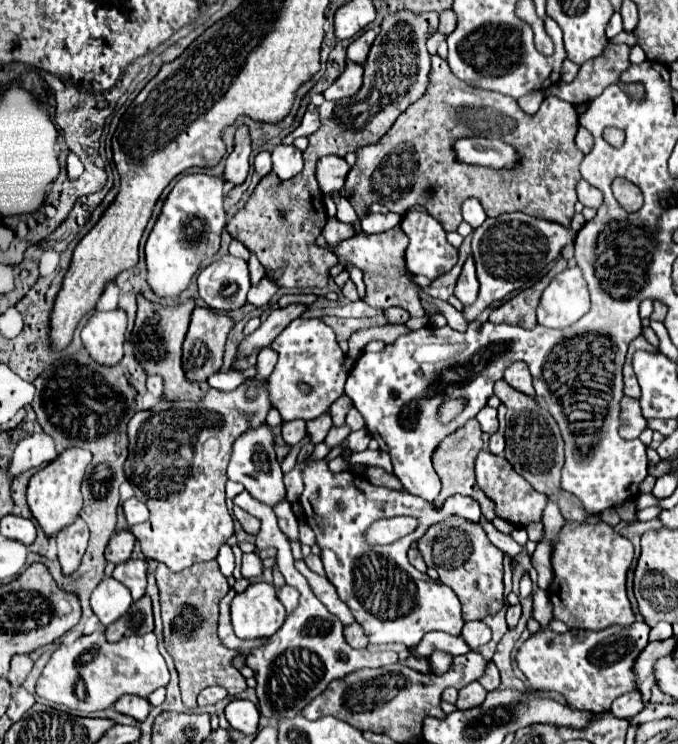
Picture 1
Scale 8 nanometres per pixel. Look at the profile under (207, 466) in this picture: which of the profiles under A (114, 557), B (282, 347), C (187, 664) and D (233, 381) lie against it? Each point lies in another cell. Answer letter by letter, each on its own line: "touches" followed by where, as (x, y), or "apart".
A: touches (133, 534)
B: touches (268, 393)
C: touches (186, 566)
D: touches (234, 388)

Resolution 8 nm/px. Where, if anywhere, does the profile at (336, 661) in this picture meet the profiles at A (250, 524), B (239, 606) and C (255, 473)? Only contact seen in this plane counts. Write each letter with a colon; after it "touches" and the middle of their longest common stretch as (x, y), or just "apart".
A: touches (252, 515)
B: touches (279, 628)
C: touches (257, 498)

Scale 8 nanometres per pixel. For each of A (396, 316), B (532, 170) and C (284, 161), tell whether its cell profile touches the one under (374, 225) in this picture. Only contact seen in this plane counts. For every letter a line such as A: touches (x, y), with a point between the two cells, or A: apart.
A: apart
B: touches (396, 213)
C: apart

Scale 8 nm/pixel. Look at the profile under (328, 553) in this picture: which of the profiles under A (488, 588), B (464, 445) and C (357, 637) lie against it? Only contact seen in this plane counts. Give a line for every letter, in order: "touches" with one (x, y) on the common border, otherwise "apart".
A: touches (442, 520)
B: touches (462, 494)
C: touches (363, 630)

